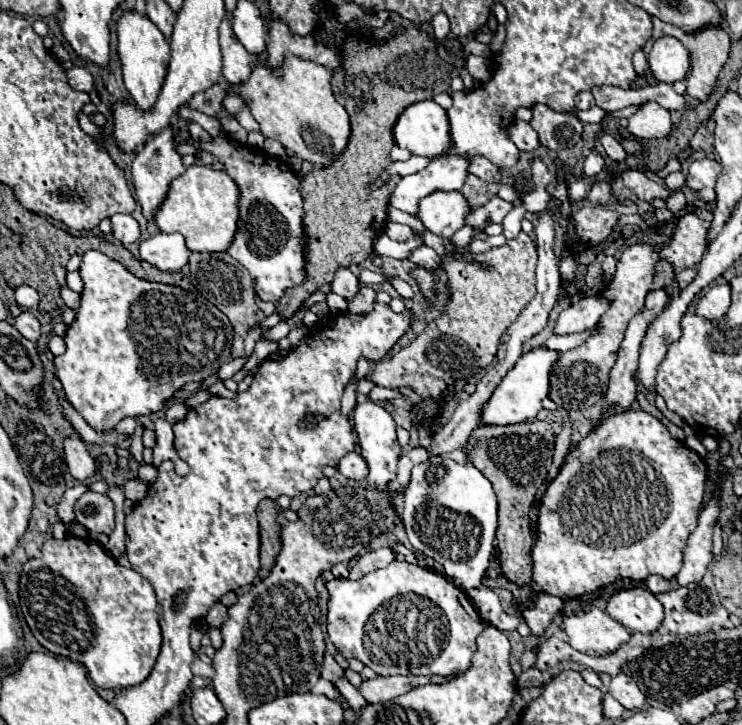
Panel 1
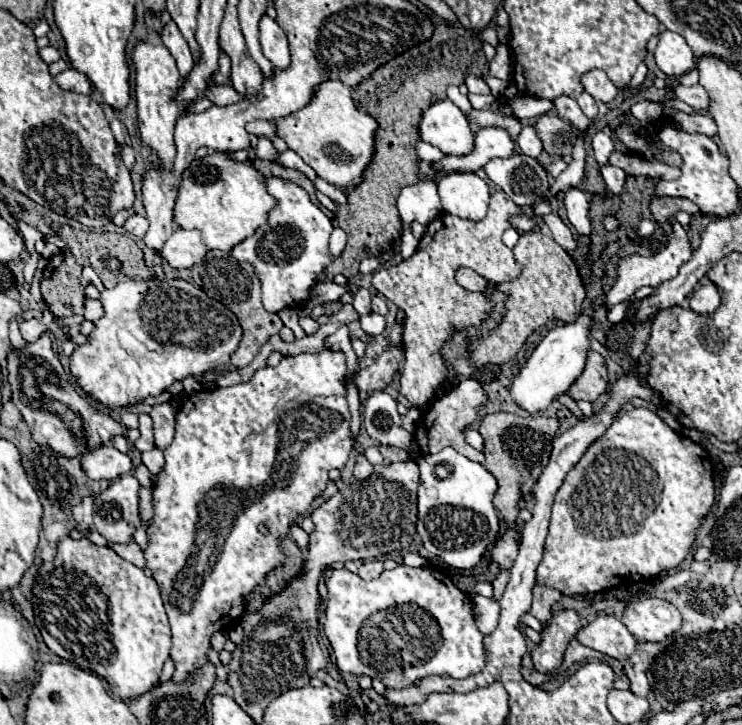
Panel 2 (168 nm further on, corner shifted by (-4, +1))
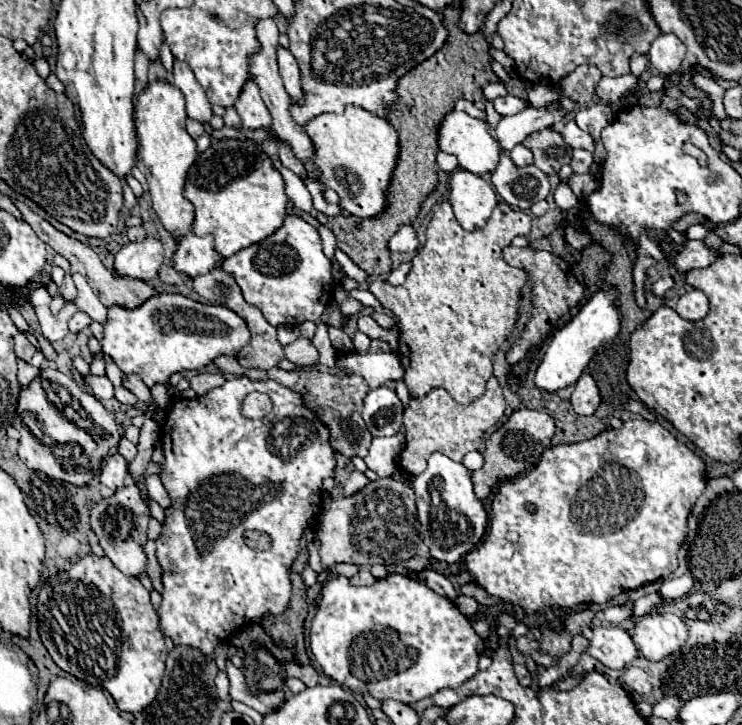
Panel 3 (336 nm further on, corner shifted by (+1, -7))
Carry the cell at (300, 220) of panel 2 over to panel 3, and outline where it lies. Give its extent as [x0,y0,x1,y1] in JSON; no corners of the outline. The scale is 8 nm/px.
[221,214,333,326]

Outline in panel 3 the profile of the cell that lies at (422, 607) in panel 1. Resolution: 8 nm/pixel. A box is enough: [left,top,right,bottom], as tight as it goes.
[311,574,485,704]

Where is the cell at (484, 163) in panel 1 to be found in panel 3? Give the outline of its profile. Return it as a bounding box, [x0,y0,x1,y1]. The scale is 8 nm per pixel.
[491,154,551,210]

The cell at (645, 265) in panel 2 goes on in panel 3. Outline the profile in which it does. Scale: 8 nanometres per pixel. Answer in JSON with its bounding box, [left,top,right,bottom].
[673,240,717,274]

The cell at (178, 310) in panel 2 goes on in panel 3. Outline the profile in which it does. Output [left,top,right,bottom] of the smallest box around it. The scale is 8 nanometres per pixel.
[99,294,249,388]

